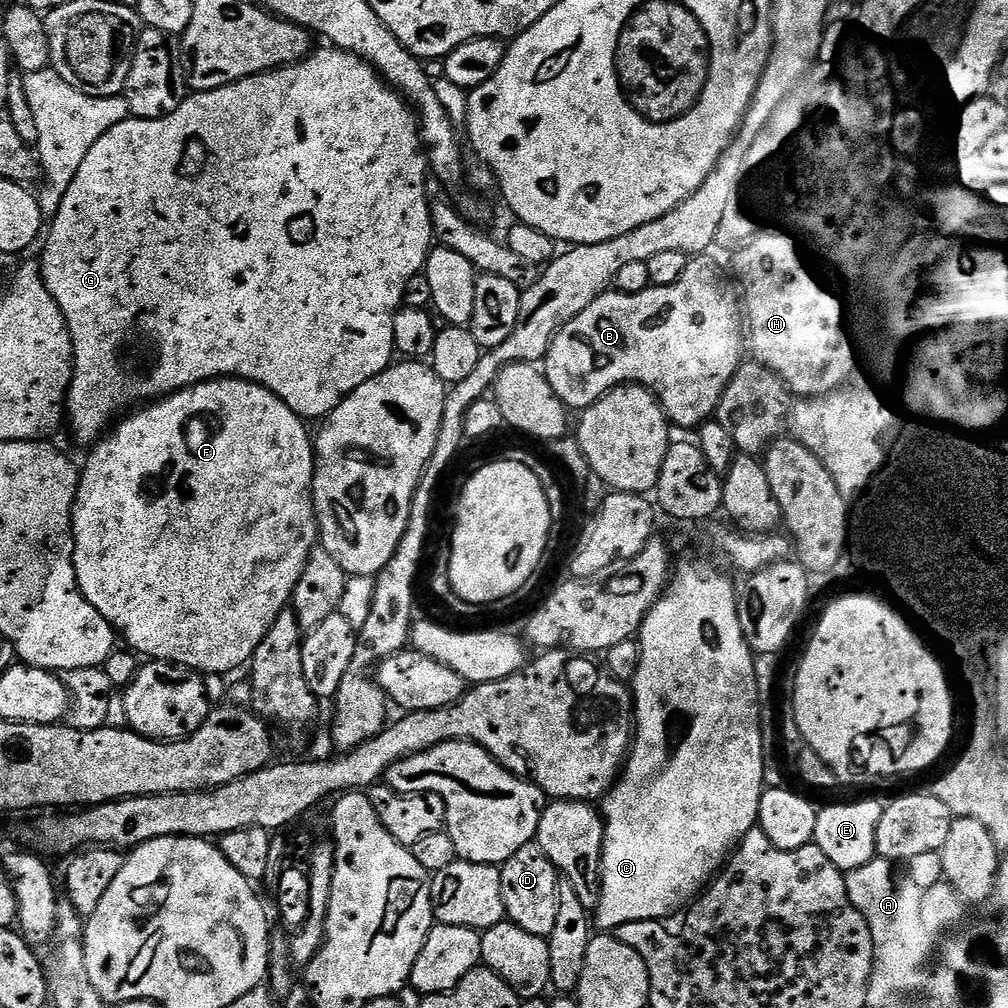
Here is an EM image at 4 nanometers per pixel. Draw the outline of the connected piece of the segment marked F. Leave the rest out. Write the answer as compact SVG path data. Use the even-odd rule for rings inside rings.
M217 378L191 384L171 396L133 411L124 419L107 435L95 441L88 461L82 464L78 494L72 507L72 557L78 586L86 602L90 602L90 606L94 606L94 610L98 610L98 614L102 614L102 618L106 618L106 622L110 622L123 639L124 636L128 639L127 647L141 657L148 656L144 658L149 661L182 664L201 674L232 672L243 664L245 667L262 638L266 638L266 630L274 626L274 618L289 607L294 586L298 586L298 578L302 578L302 570L318 540L316 510L312 507L314 440L310 432L308 436L309 425L294 414L294 410L290 410L282 398L261 384L235 378Z

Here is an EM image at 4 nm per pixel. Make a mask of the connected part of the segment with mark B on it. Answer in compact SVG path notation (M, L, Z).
M693 255L685 263L684 269L676 280L671 282L656 282L642 289L640 292L605 290L593 298L576 316L561 324L559 330L553 334L552 341L543 356L542 371L544 377L548 379L548 385L554 390L554 394L558 394L558 398L564 404L565 408L569 410L583 410L591 406L594 401L599 400L605 392L608 392L614 387L622 384L639 384L641 388L647 388L659 400L665 417L675 427L677 424L680 428L693 427L692 429L695 429L705 419L706 413L704 413L704 407L708 403L711 405L719 397L726 383L725 377L737 367L738 361L741 359L739 356L740 352L742 356L742 324L738 319L737 305L734 303L733 297L731 300L728 297L727 290L720 285L720 276L716 273L715 266L706 257L695 256Z

